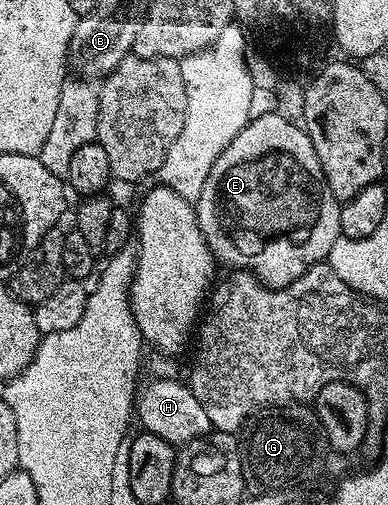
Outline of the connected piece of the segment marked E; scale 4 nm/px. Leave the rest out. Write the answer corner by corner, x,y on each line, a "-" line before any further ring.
276,112
258,118
250,118
249,123
243,128
243,132
239,132
239,136
235,136
235,140
231,140
231,144
227,144
227,148
223,148
219,160
215,160
211,173
207,175
207,184
203,184
203,192
197,197
195,209
197,223
211,248
214,259
220,265
222,262
223,265
229,266
225,268
250,271
263,285
270,288
280,288
291,284
296,278
303,276
303,272
307,272
312,266
324,263
331,252
331,244
335,244
335,240
341,237
341,229
339,228
341,208
337,197
331,192
331,188
327,188
327,180
323,176
319,156
315,156
315,148
311,144
311,140
298,123
287,120
282,114

